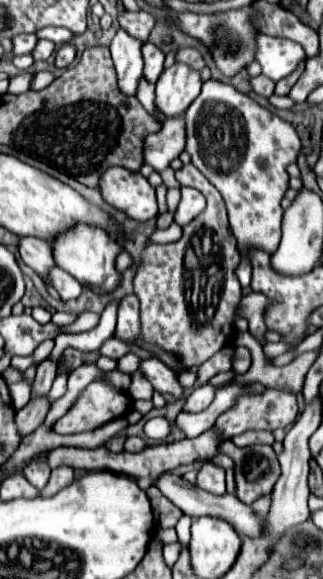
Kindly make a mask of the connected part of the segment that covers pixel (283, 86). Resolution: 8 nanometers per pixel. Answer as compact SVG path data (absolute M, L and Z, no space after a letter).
M302 60L300 64L298 64L298 68L290 74L290 76L286 76L286 78L282 78L278 84L276 84L276 94L278 96L286 96L288 92L290 92L290 88L294 86L294 82L300 78L300 74L304 72L304 66L306 66L306 60Z

